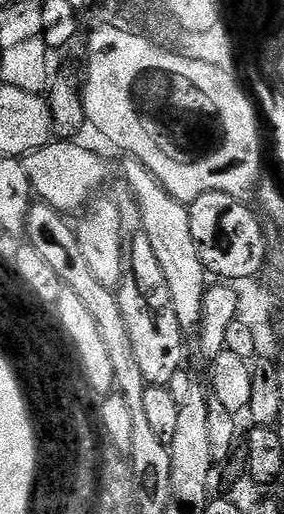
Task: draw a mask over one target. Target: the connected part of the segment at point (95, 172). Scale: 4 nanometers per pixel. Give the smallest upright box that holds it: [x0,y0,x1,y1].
[25,144,107,214]

